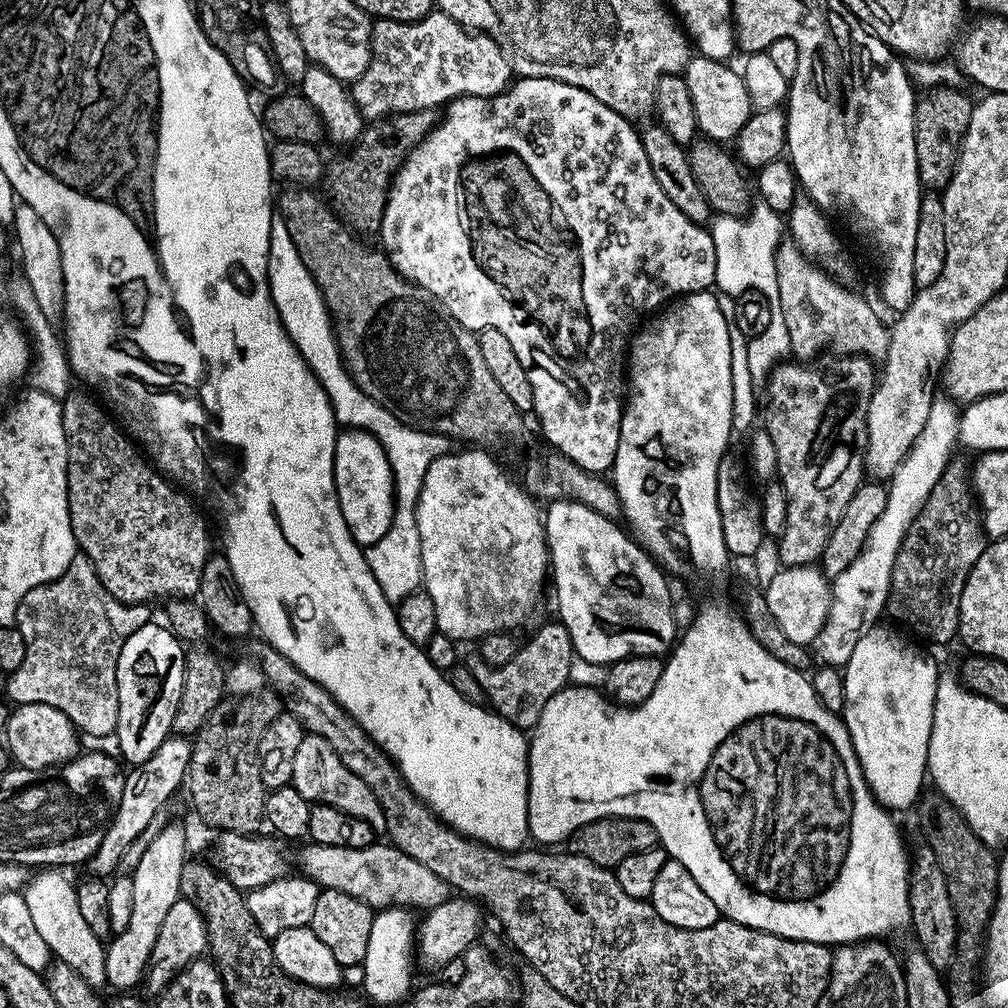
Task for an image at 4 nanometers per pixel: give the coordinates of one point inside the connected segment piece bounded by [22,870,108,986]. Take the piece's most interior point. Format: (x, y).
(52, 898)

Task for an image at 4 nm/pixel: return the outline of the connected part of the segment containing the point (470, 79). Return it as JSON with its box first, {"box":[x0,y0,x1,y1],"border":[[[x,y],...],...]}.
{"box":[350,10,513,122],"border":[[[433,10],[426,18],[415,20],[413,24],[403,24],[397,20],[377,19],[372,26],[372,61],[370,62],[370,66],[366,68],[366,74],[362,74],[362,78],[351,81],[350,91],[365,121],[375,122],[377,120],[385,120],[387,116],[395,116],[398,112],[421,112],[423,108],[436,110],[455,100],[457,96],[496,96],[498,93],[505,91],[513,81],[513,78],[512,64],[509,62],[508,56],[505,55],[504,51],[494,42],[492,36],[487,36],[484,33],[474,33],[461,26],[454,18],[447,16],[445,12]]]}

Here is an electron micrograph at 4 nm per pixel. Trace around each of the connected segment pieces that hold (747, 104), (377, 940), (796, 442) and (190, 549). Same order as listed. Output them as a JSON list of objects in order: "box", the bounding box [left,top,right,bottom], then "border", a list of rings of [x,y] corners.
[{"box":[683,54,754,142],"border":[[[696,54],[683,70],[690,99],[694,101],[694,114],[698,118],[698,132],[701,137],[721,142],[735,141],[744,123],[752,117],[754,109],[744,77],[730,65],[731,63],[723,60],[711,60]]]},{"box":[362,908,418,1004],"border":[[[385,908],[383,910],[377,911],[372,918],[372,925],[370,926],[370,946],[366,946],[366,958],[364,959],[364,983],[362,985],[362,992],[369,1001],[371,999],[376,1004],[396,1004],[401,1000],[401,1002],[407,1001],[409,999],[410,993],[413,991],[414,983],[412,984],[412,956],[414,960],[414,949],[418,944],[418,920],[409,909],[407,908]]]},{"box":[762,354,878,568],"border":[[[824,354],[811,362],[781,362],[773,368],[768,376],[766,393],[768,392],[768,401],[762,404],[762,428],[763,431],[770,434],[770,442],[774,442],[774,451],[778,453],[778,462],[776,470],[778,481],[785,490],[786,502],[786,522],[785,529],[778,537],[776,552],[780,555],[780,564],[785,568],[807,568],[815,565],[819,561],[822,550],[826,550],[826,542],[830,542],[830,534],[834,534],[834,526],[838,526],[838,518],[846,510],[846,502],[854,498],[854,494],[860,489],[862,481],[866,476],[864,467],[864,451],[868,445],[868,427],[866,426],[866,414],[868,413],[868,403],[872,397],[872,389],[878,379],[874,371],[873,361],[867,356],[859,354]]]},{"box":[60,391,210,604],"border":[[[69,391],[60,406],[68,451],[70,530],[74,530],[77,549],[94,566],[102,586],[123,604],[195,597],[202,582],[202,566],[206,566],[210,555],[207,522],[200,517],[197,505],[179,487],[169,483],[129,437],[129,441],[124,437],[125,429],[104,413],[105,405],[91,391],[83,391]]]}]

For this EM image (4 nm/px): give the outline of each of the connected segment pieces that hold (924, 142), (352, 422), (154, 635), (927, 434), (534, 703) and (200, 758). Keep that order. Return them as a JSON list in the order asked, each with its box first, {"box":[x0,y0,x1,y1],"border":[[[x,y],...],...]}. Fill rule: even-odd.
[{"box":[914,86,973,190],"border":[[[956,86],[929,88],[916,101],[914,138],[918,154],[918,174],[921,185],[928,190],[942,190],[950,182],[960,157],[960,143],[970,126],[973,97],[959,92]]]},{"box":[268,214,450,602],"border":[[[276,214],[270,226],[270,254],[268,255],[268,289],[272,295],[274,306],[282,318],[288,337],[302,354],[302,358],[310,366],[310,370],[318,378],[318,382],[326,390],[336,415],[336,423],[348,428],[360,428],[369,432],[386,450],[386,458],[392,467],[392,477],[396,480],[396,513],[392,519],[390,530],[378,538],[378,542],[367,545],[364,557],[370,566],[370,574],[374,574],[378,586],[382,586],[382,594],[393,602],[405,600],[411,592],[421,587],[422,574],[422,542],[418,538],[418,522],[416,521],[417,493],[404,492],[404,488],[419,490],[426,478],[426,470],[440,456],[447,456],[450,451],[450,440],[447,436],[439,436],[436,432],[423,432],[403,424],[390,410],[386,410],[374,398],[362,394],[362,390],[352,380],[344,359],[340,357],[340,347],[336,341],[336,329],[332,316],[324,305],[320,288],[314,282],[310,270],[306,270],[306,262],[298,255],[298,246],[294,246],[294,238],[286,231],[286,222]]]},{"box":[114,622,185,766],"border":[[[149,622],[141,626],[138,630],[134,630],[134,634],[130,634],[130,638],[126,638],[126,642],[122,646],[122,654],[118,654],[118,666],[116,667],[116,681],[118,682],[118,722],[116,723],[116,731],[114,733],[114,741],[120,747],[119,755],[125,761],[129,760],[129,765],[142,766],[150,758],[150,754],[154,754],[154,750],[158,750],[158,746],[162,746],[162,742],[172,732],[172,723],[174,722],[174,714],[178,710],[178,698],[182,698],[182,682],[184,681],[184,654],[185,645],[179,636],[172,631],[171,627],[165,626],[163,623]]]},{"box":[814,399,960,665],"border":[[[933,399],[926,426],[922,426],[922,434],[918,434],[914,446],[890,478],[886,506],[878,522],[870,526],[870,534],[866,538],[862,554],[858,554],[858,558],[854,558],[854,562],[850,562],[850,566],[846,566],[842,574],[831,577],[830,610],[822,630],[814,641],[814,656],[821,665],[847,664],[850,654],[854,654],[854,646],[858,646],[858,638],[862,638],[862,634],[866,634],[871,628],[877,627],[879,620],[876,619],[880,615],[885,615],[898,550],[902,546],[905,534],[908,533],[908,527],[922,510],[926,498],[940,481],[941,474],[948,469],[954,456],[952,447],[957,447],[958,444],[960,412],[951,399],[943,399]]]},{"box":[466,622,573,730],"border":[[[553,622],[542,625],[533,634],[532,641],[525,643],[520,653],[506,662],[506,666],[495,668],[479,658],[467,661],[466,666],[474,678],[478,678],[478,686],[482,686],[491,711],[510,721],[515,728],[531,730],[535,728],[538,718],[542,718],[546,702],[550,702],[550,698],[554,698],[554,694],[561,692],[568,684],[573,655],[572,639],[566,626]]]},{"box":[186,686,285,834],"border":[[[265,686],[256,693],[225,698],[192,740],[186,792],[192,795],[196,812],[208,824],[224,832],[256,834],[264,820],[266,789],[260,777],[259,750],[266,726],[285,711],[278,693]]]}]

